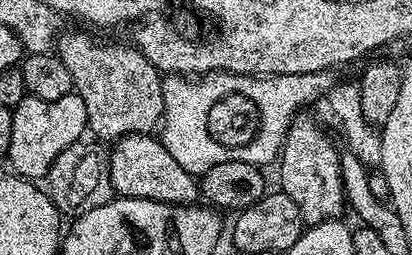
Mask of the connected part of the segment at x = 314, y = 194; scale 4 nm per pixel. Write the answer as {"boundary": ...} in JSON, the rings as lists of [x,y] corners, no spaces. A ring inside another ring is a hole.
{"boundary":[[[299,113],[287,126],[287,136],[283,139],[283,149],[279,152],[278,186],[289,197],[293,197],[297,209],[301,209],[304,224],[324,223],[339,219],[345,211],[343,198],[343,170],[339,164],[340,152],[335,151],[331,139],[319,128],[319,123],[311,115]]]}

